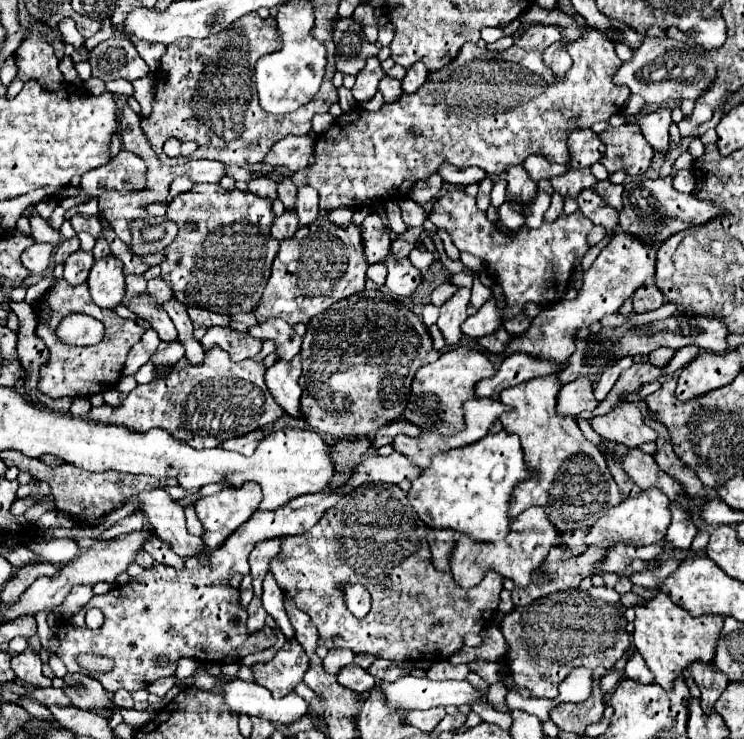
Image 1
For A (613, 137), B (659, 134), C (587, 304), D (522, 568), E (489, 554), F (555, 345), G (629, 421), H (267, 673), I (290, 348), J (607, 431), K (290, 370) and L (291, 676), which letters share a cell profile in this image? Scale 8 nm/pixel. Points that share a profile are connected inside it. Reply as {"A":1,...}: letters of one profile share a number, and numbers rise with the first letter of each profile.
{"A":1,"B":2,"C":3,"D":4,"E":4,"F":3,"G":5,"H":6,"I":7,"J":5,"K":8,"L":6}

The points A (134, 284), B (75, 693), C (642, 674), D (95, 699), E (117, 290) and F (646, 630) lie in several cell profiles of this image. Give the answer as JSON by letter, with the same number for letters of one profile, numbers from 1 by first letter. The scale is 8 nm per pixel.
{"A":1,"B":2,"C":3,"D":2,"E":4,"F":5}

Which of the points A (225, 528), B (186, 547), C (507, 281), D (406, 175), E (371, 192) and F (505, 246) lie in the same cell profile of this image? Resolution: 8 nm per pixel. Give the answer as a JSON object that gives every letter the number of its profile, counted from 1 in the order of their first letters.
{"A":1,"B":2,"C":3,"D":4,"E":4,"F":3}

